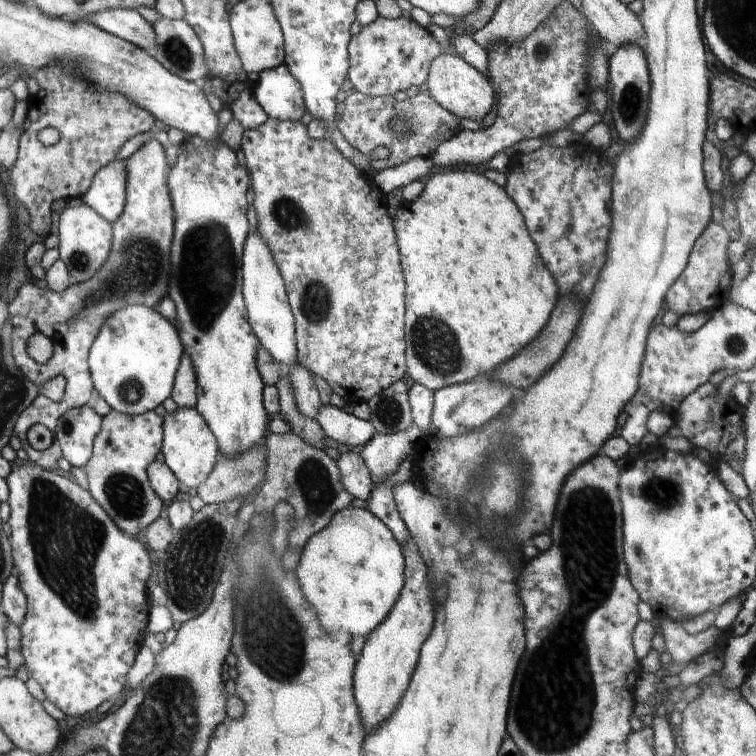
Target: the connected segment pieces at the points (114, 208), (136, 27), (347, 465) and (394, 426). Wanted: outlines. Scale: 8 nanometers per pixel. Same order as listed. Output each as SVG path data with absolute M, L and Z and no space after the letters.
M115 160L94 175L92 186L83 196L83 202L109 220L121 218L126 204L126 162Z
M116 8L100 10L87 17L93 25L103 31L113 33L122 40L134 44L142 50L151 52L156 46L156 34L154 28L137 10Z
M344 452L338 461L338 472L340 472L340 484L342 488L360 500L368 501L373 490L374 482L370 478L370 470L364 464L362 456L356 452Z
M398 380L367 400L371 412L369 422L376 432L392 434L413 424L408 391L404 380Z

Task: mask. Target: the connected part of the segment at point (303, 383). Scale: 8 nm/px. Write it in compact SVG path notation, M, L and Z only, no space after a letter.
M296 362L294 368L288 370L288 380L294 388L296 397L296 408L300 414L304 414L306 418L316 420L320 406L323 406L318 388L312 380L312 372L304 366L300 366L300 362Z

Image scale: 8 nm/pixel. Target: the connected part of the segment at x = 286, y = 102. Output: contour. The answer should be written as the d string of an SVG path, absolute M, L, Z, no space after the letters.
M285 63L260 72L258 74L258 80L254 85L251 85L251 87L258 104L270 119L290 122L302 120L302 116L304 116L304 112L306 112L302 86L300 86L300 82L290 74L290 70L288 70L288 66L286 66Z

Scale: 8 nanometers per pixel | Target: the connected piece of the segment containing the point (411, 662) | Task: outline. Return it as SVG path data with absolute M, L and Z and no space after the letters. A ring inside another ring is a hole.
M412 539L401 546L405 560L405 583L400 596L388 616L368 635L362 653L355 662L353 674L353 690L362 726L366 734L370 728L382 724L382 720L390 718L398 700L404 698L408 682L416 670L422 642L430 636L434 626L434 596L430 588L428 566L420 556Z

